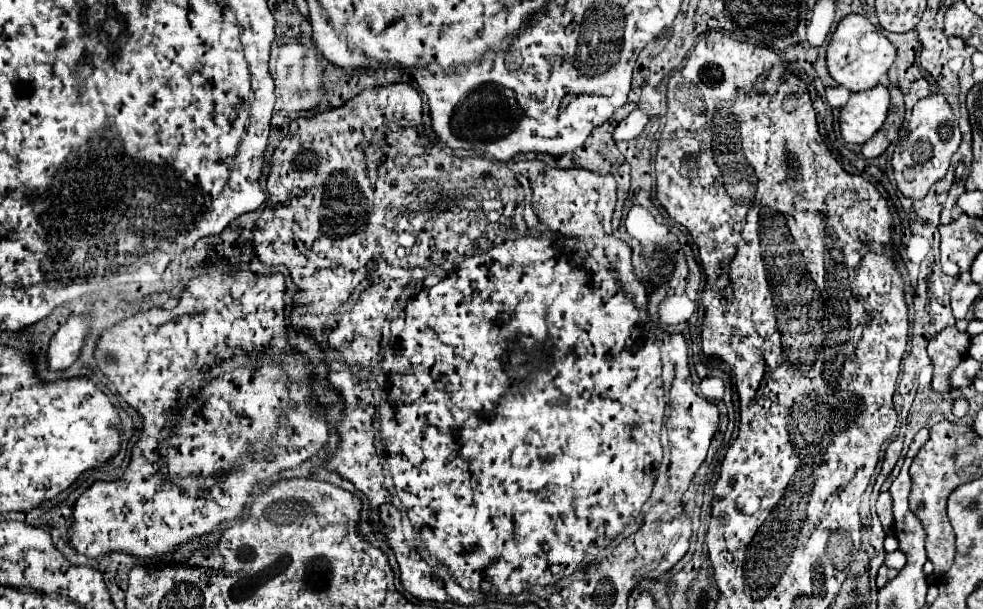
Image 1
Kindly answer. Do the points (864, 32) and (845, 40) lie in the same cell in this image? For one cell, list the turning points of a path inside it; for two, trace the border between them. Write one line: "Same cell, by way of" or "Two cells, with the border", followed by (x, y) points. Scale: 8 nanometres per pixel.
Same cell, by way of (854, 31)

